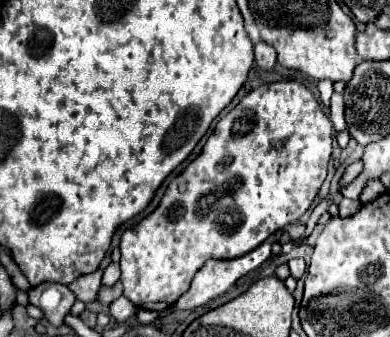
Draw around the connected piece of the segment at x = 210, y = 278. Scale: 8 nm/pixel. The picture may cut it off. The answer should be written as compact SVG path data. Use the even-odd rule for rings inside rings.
M281 232L271 236L259 248L235 258L235 260L207 260L195 274L191 288L175 302L175 310L193 310L209 300L227 292L239 278L259 268L271 254L271 244L281 238Z

